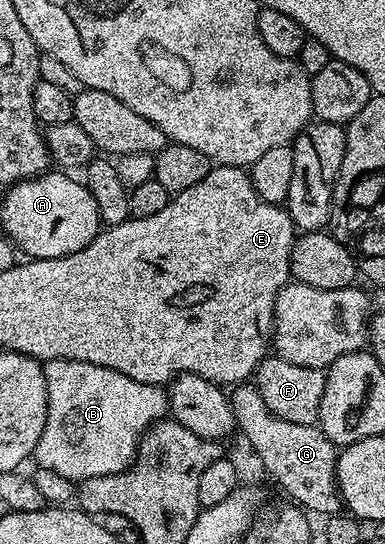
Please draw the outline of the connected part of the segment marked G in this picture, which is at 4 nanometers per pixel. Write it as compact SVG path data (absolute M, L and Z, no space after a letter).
M251 381L237 382L231 387L230 401L239 433L244 433L245 440L260 457L265 472L293 497L295 505L308 512L336 512L341 509L340 487L336 484L338 447L325 436L319 425L290 424L290 420L274 416Z

